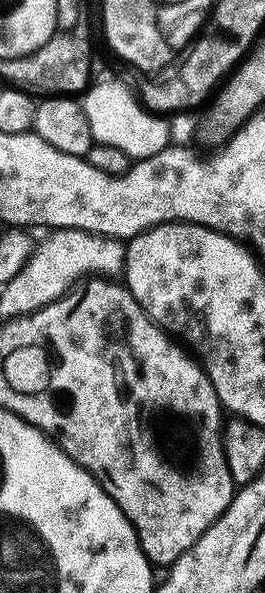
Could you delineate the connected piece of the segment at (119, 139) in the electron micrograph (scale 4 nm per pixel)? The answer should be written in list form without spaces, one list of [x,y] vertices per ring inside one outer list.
[[[107,78],[104,82],[92,81],[81,98],[85,120],[89,120],[89,132],[98,145],[121,148],[132,160],[148,158],[167,149],[166,117],[152,112],[139,101],[136,91],[123,82]]]

